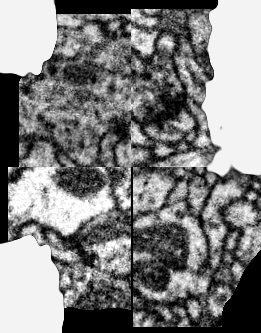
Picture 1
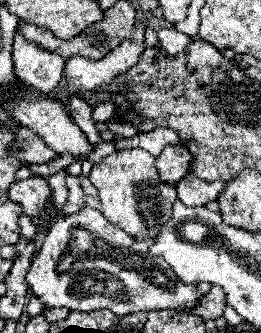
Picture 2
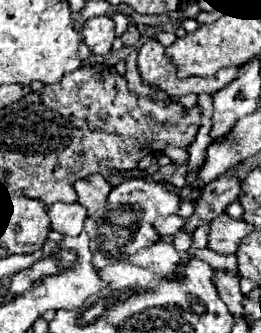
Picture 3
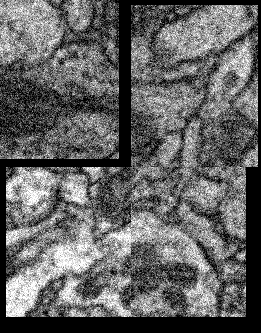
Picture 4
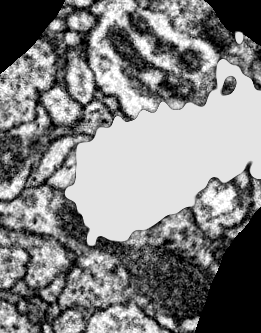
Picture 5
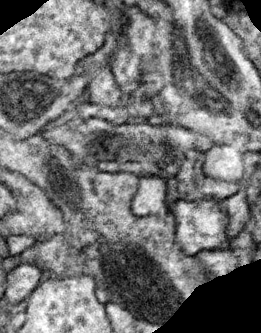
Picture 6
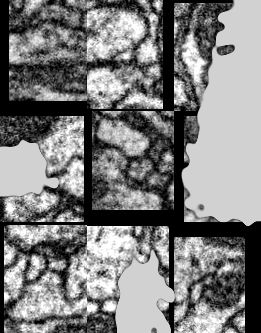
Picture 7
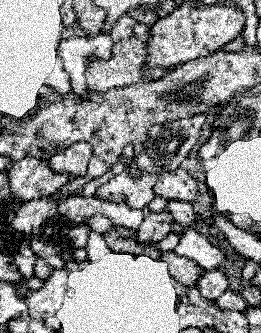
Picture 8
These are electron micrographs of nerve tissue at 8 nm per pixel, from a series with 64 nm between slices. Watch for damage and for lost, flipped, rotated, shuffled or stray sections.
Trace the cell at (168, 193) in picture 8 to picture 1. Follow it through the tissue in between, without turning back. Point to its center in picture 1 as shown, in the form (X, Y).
(242, 213)

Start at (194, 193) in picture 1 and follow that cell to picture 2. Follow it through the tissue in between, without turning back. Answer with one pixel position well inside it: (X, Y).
(75, 197)

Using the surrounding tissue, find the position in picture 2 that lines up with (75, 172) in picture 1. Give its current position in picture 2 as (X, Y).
(193, 223)

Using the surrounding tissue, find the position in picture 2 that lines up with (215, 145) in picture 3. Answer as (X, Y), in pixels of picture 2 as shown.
(54, 108)

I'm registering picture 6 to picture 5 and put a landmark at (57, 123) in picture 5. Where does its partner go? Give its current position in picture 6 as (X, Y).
(88, 88)

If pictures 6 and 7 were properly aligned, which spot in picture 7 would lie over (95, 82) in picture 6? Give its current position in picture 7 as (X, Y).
(190, 91)

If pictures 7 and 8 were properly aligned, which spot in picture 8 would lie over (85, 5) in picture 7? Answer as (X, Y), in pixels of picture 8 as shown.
(163, 227)

